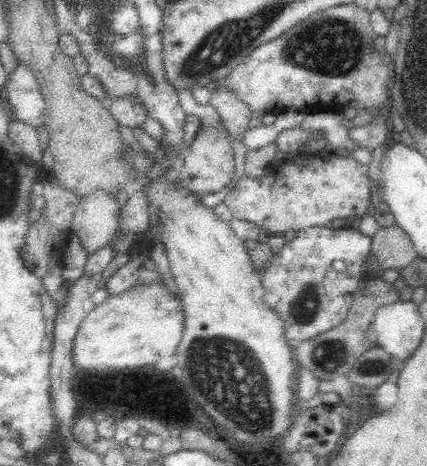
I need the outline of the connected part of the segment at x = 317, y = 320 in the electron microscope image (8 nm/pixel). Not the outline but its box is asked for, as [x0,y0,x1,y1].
[260,224,372,343]

